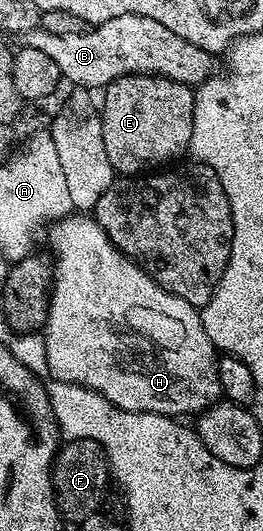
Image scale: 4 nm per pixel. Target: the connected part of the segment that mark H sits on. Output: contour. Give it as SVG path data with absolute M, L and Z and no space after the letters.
M69 214L61 217L57 222L51 223L49 228L51 248L49 251L52 253L54 261L54 286L50 290L50 313L46 319L44 339L46 342L46 361L50 367L51 377L56 380L79 384L84 389L89 389L90 392L99 392L106 397L107 404L114 404L129 412L155 412L161 416L186 418L182 416L192 415L191 417L193 417L195 414L201 414L206 409L219 403L222 396L222 387L218 377L219 357L214 356L216 344L215 341L210 339L210 333L204 330L199 309L194 308L188 302L184 302L184 298L180 298L160 287L152 279L150 273L142 267L141 263L123 256L121 250L110 241L108 234L98 225L98 221L94 219L93 215Z

